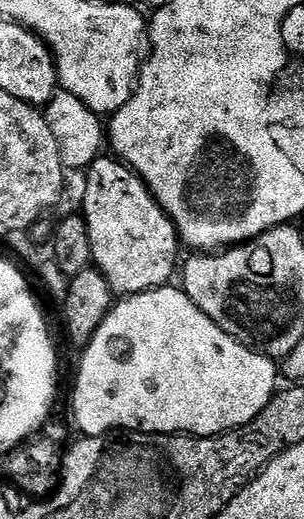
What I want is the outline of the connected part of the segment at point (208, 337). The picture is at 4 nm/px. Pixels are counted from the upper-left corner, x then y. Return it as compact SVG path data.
M168 284L159 287L158 290L146 290L143 294L132 294L124 297L122 300L116 301L114 305L112 305L111 311L105 316L105 320L97 328L95 335L92 336L91 343L82 347L81 354L83 354L83 359L79 362L79 375L75 378L75 399L71 402L72 408L75 409L75 422L79 425L80 431L78 433L80 435L95 438L98 434L110 434L112 432L138 432L140 434L194 434L201 438L210 438L212 434L225 434L228 430L236 430L245 424L249 424L265 407L267 407L269 400L277 393L275 381L278 380L279 374L275 371L275 366L277 366L276 359L269 358L266 354L260 354L258 350L253 350L250 346L245 345L244 342L239 342L233 336L226 334L221 327L217 324L213 324L213 320L209 320L209 316L205 316L205 312L201 312L201 308L197 308L197 304L193 304L193 300L189 300L189 296L182 288L175 287L174 290L173 287L174 285Z

